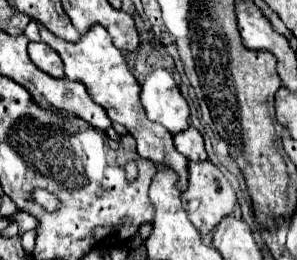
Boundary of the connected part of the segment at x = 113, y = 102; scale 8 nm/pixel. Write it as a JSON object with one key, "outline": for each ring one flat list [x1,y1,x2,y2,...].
{"outline":[[40,26,40,34,42,34,42,42,50,44,60,54,66,76,70,80,80,80,88,88,88,94,92,96,92,100,108,112,110,120,122,124,136,138,138,154,142,158,154,162,156,168,168,166,180,176,180,180,188,180,188,160,174,148,172,134,168,134,164,126,154,124,146,118,144,106,140,104,140,84,128,70,122,52,114,46,110,34,102,26,92,26,92,30,86,36,82,36,82,40,76,44,70,44,52,36,52,32,48,32,44,26]]}

